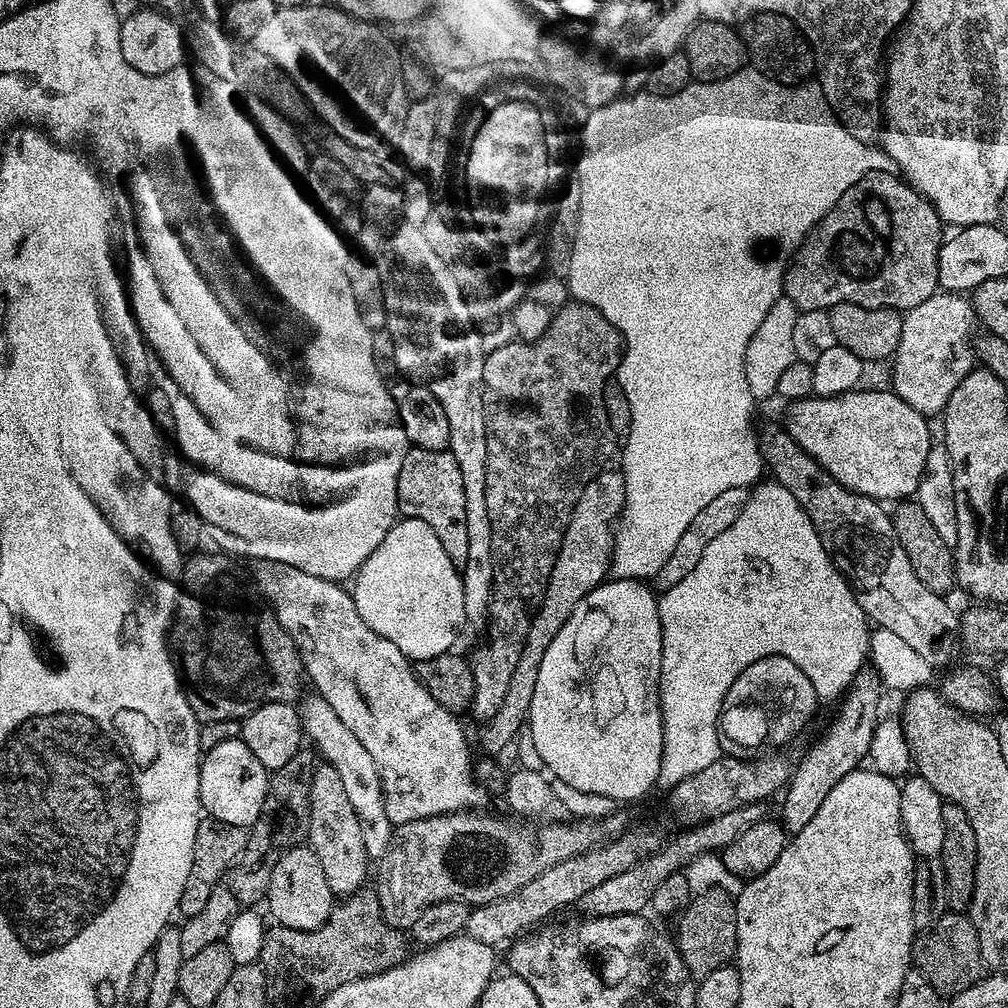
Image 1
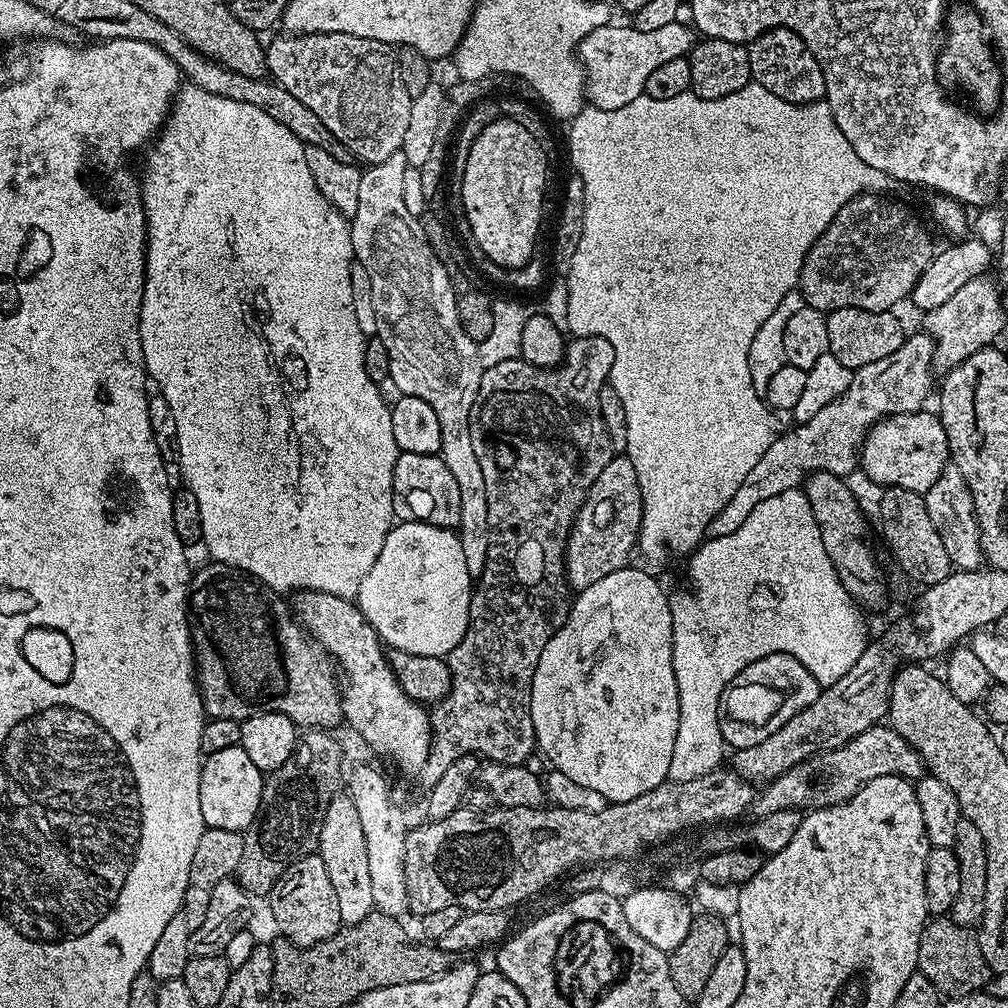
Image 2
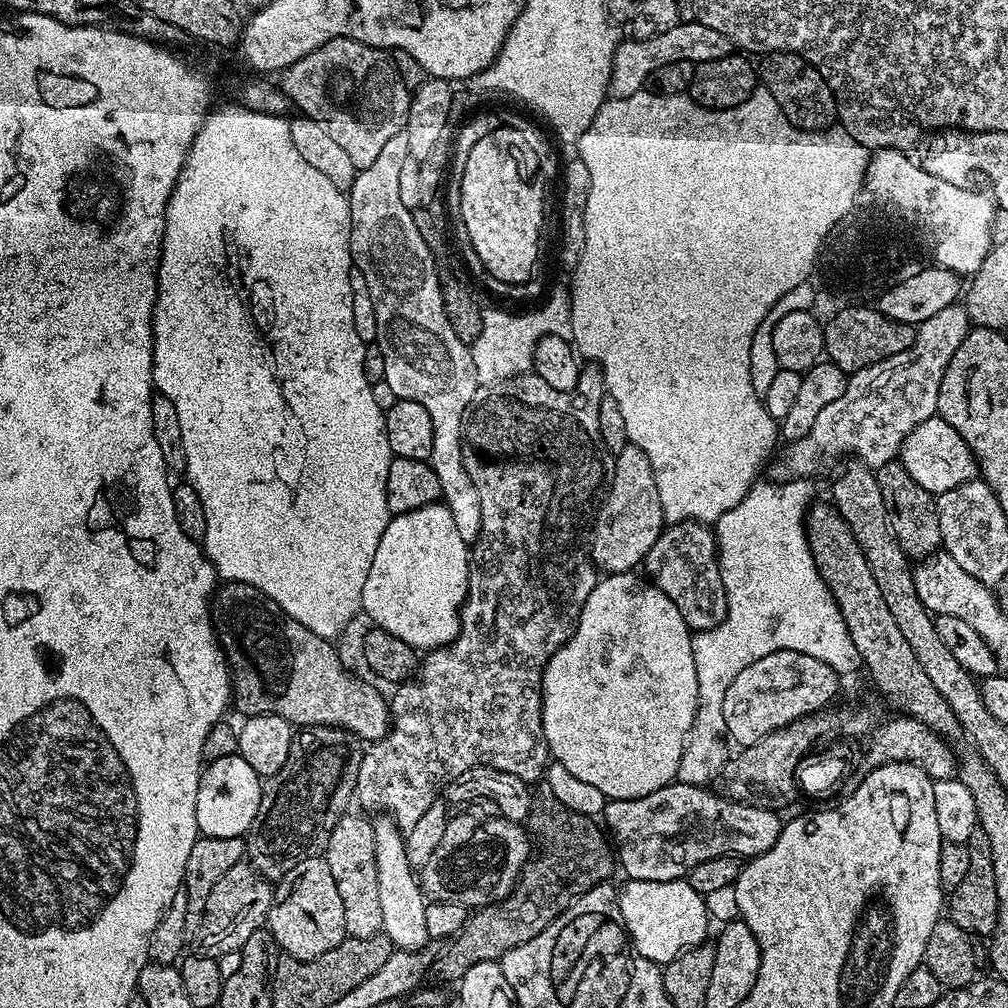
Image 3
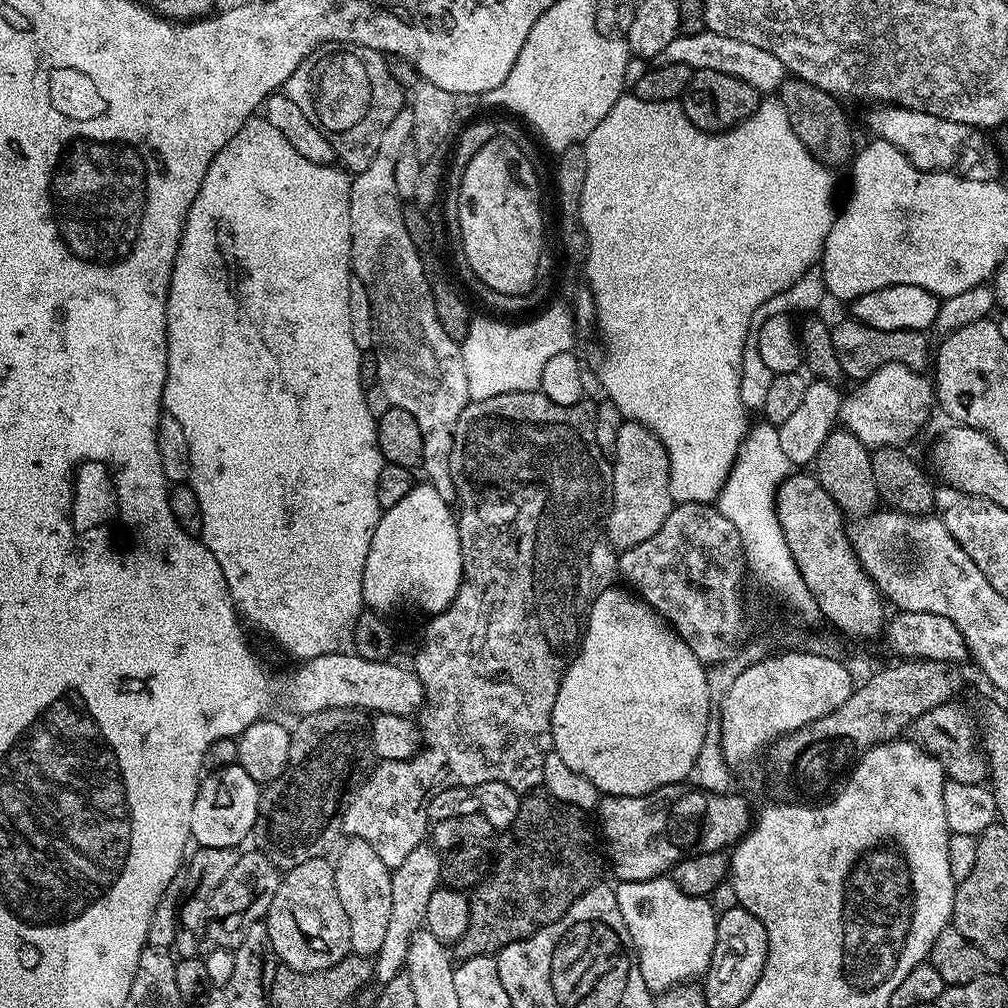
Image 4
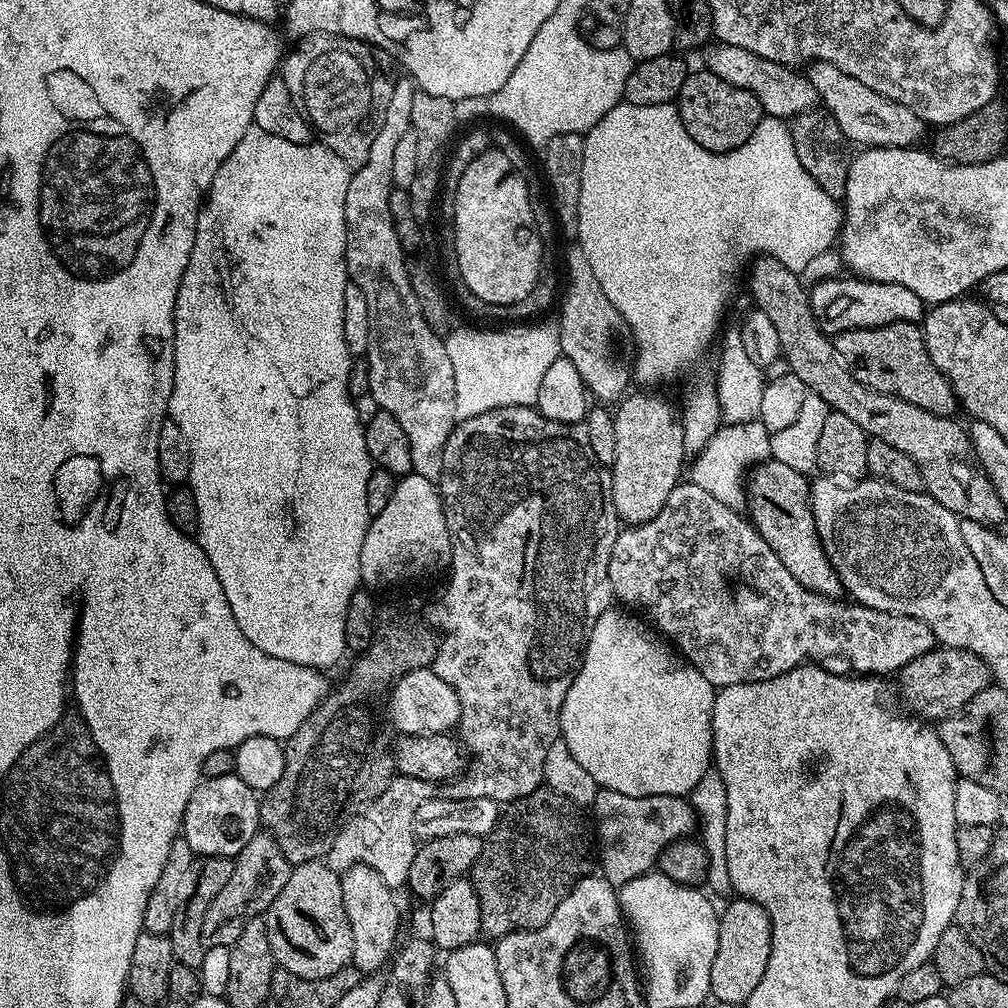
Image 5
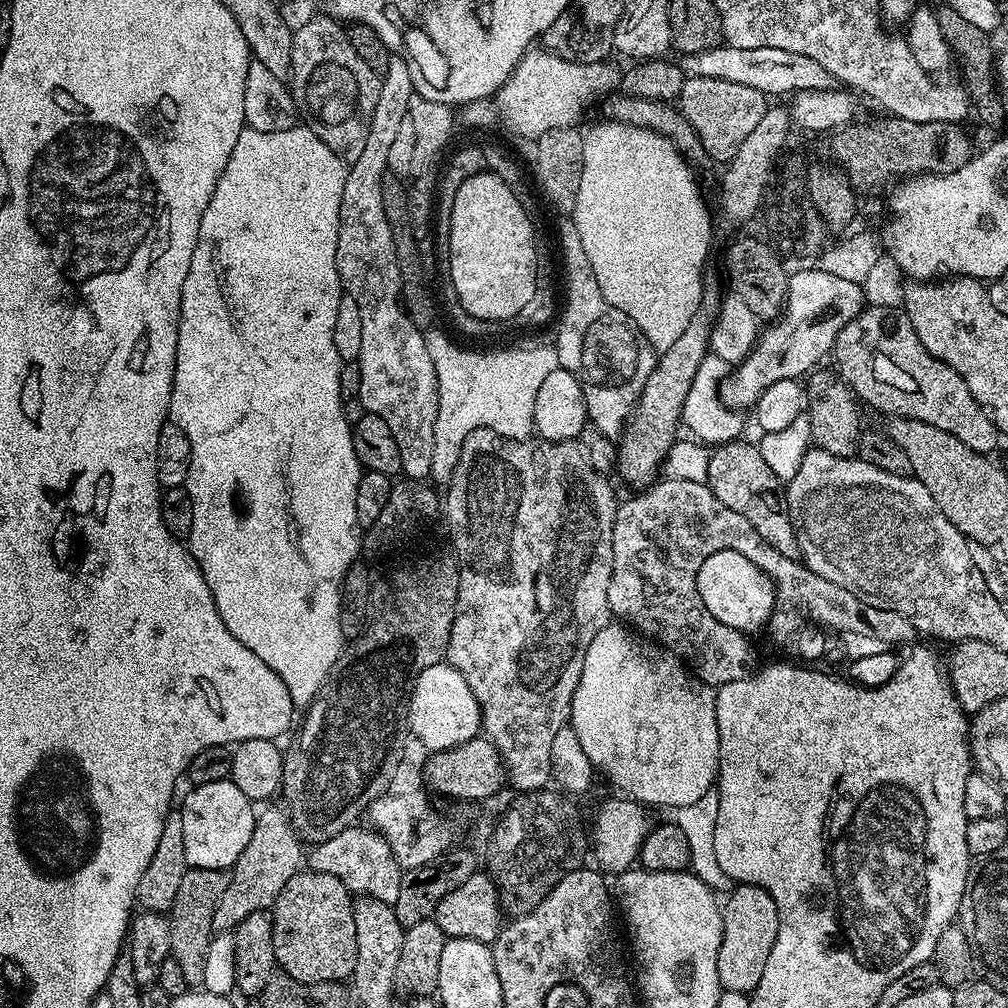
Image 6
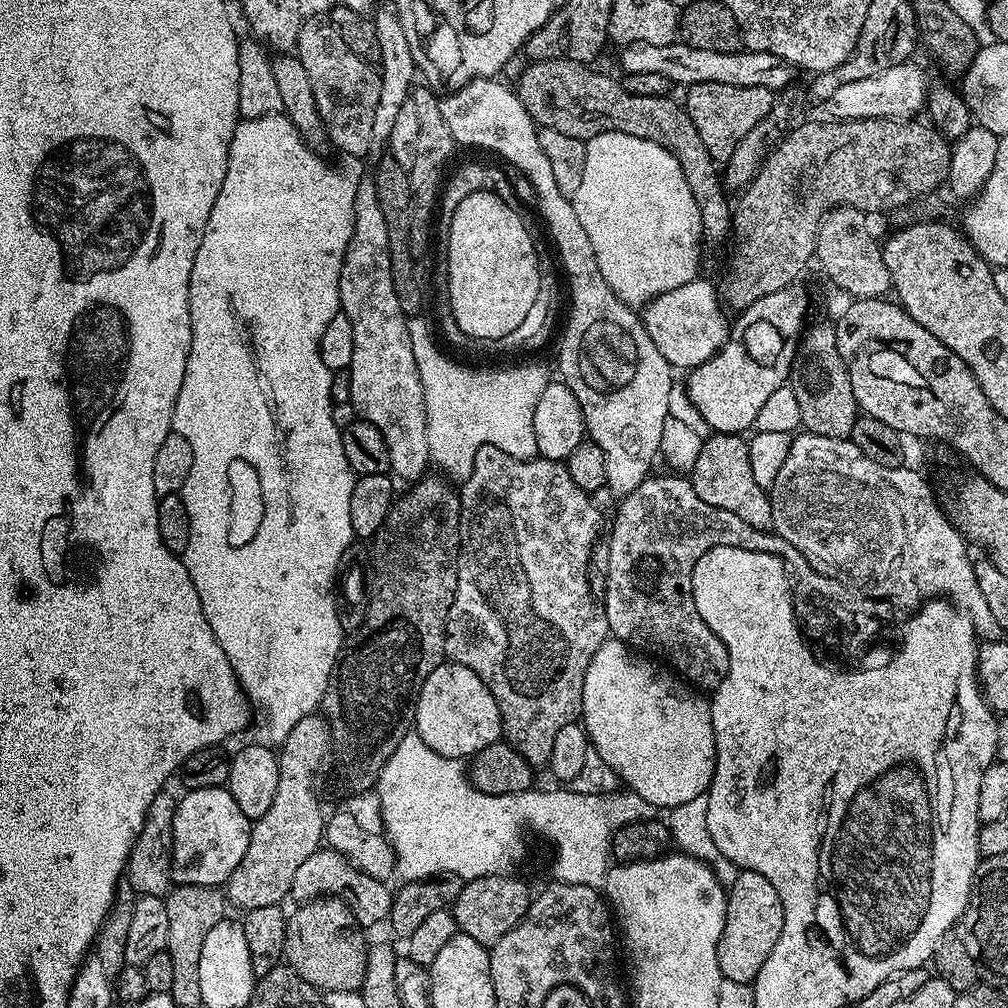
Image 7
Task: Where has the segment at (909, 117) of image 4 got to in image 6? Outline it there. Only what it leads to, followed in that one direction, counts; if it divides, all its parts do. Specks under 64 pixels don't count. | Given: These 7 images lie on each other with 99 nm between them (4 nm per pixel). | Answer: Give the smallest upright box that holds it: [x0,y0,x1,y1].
[679,46,834,98]

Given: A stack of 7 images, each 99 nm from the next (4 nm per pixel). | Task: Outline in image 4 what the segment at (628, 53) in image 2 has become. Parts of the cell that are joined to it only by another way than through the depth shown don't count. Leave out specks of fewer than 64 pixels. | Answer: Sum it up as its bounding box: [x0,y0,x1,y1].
[663,30,786,94]

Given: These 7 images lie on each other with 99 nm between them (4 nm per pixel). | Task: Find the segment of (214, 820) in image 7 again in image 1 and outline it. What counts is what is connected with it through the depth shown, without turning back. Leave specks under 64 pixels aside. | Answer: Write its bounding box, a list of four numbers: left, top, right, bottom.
[198,740,269,829]

